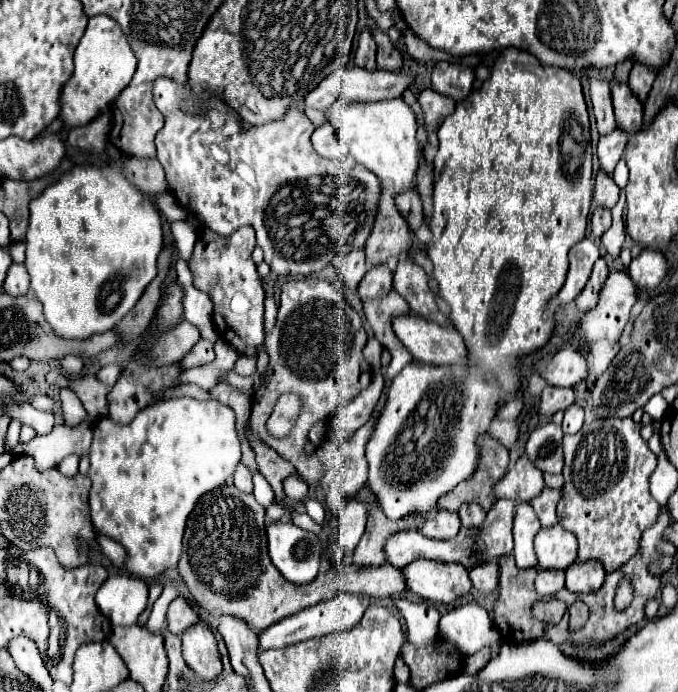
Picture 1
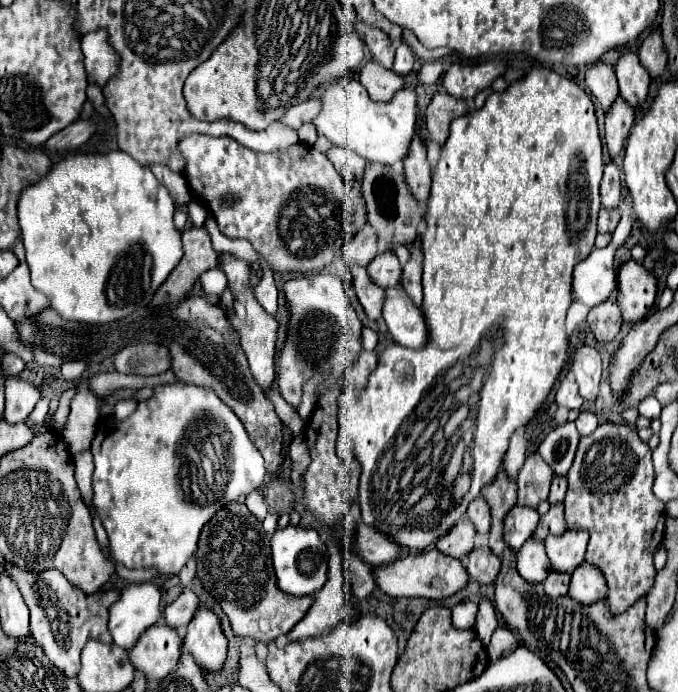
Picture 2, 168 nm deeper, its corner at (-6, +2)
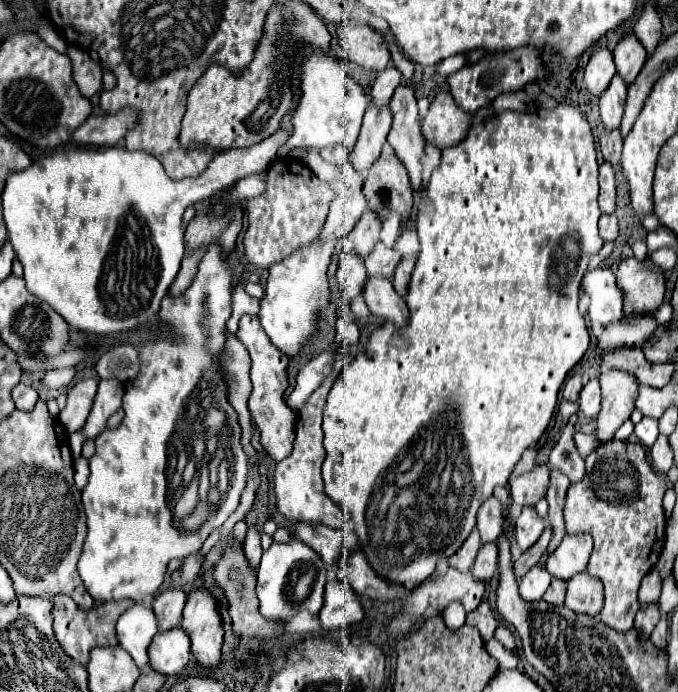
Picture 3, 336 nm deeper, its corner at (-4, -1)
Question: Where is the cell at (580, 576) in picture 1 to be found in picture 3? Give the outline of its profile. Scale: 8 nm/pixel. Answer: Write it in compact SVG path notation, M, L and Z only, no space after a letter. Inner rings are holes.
M586 572L568 580L566 606L572 612L596 616L602 610L602 582Z

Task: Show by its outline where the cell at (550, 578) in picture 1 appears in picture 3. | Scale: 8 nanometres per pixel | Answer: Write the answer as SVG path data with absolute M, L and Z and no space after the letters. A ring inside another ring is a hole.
M552 578L552 584L550 584L550 588L546 590L544 600L546 600L548 604L558 604L558 606L562 606L562 604L564 604L564 596L566 596L566 582Z

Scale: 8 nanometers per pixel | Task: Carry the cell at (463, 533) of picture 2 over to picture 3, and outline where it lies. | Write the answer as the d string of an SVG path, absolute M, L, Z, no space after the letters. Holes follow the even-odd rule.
M474 530L474 532L468 536L468 540L462 544L460 552L456 552L456 554L448 560L448 564L450 564L452 568L460 570L460 572L468 572L468 570L472 568L474 560L476 560L478 550L480 550L480 536L478 536L478 530Z

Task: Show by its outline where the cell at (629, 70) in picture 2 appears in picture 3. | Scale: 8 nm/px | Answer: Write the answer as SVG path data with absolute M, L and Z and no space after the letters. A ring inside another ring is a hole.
M632 32L624 34L618 42L618 46L614 48L616 68L618 68L618 74L626 80L626 84L632 84L636 80L646 58L648 58L648 54L642 48L642 42Z

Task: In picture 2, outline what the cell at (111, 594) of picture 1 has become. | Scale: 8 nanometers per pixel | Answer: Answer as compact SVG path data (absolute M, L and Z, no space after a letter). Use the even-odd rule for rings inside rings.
M154 583L126 585L110 609L110 633L116 645L130 649L138 635L156 623L160 591Z

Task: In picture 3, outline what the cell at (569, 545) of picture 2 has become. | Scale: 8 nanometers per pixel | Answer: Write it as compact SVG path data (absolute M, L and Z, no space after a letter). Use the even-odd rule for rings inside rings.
M576 534L564 536L562 544L550 554L546 562L546 570L560 580L570 580L574 574L586 570L592 552L592 536L590 534Z

